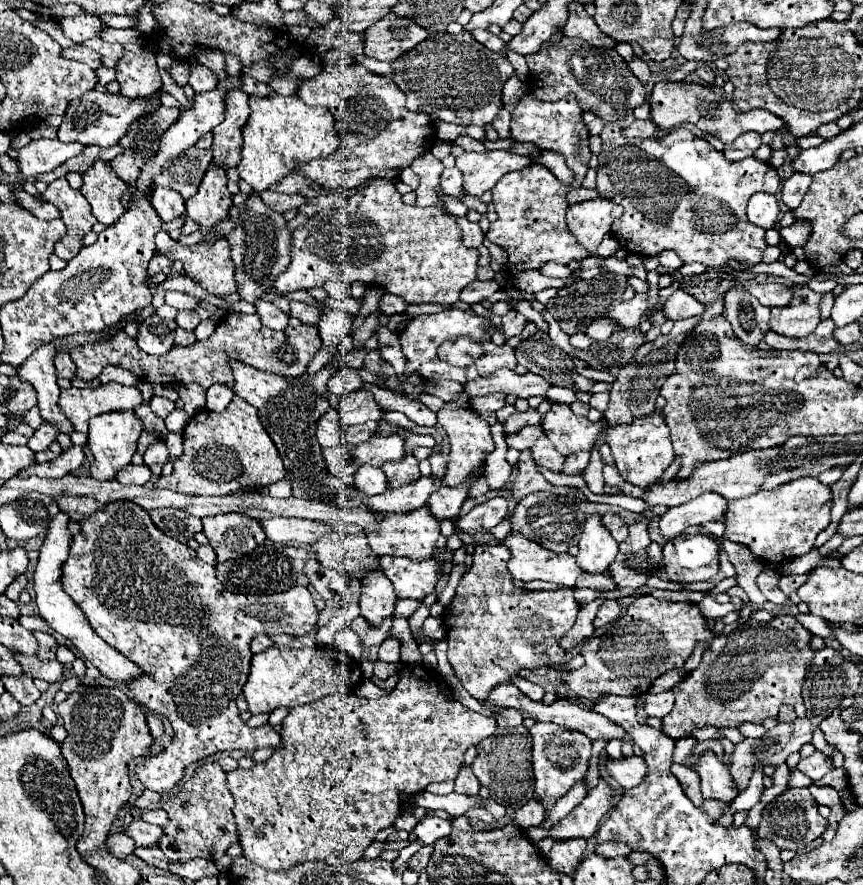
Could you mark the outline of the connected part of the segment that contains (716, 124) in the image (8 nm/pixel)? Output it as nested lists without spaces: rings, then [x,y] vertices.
[[[657,82],[653,86],[651,92],[651,120],[659,126],[659,128],[673,128],[677,124],[685,124],[691,122],[695,124],[699,130],[703,132],[711,132],[717,138],[721,138],[725,144],[731,144],[737,136],[745,134],[745,132],[777,132],[781,128],[785,128],[785,122],[775,116],[773,112],[767,110],[749,110],[749,112],[737,112],[729,100],[721,98],[717,92],[713,92],[707,86],[695,84],[695,82]]]

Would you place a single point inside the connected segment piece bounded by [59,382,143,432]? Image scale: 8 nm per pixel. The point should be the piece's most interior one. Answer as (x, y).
(78, 404)

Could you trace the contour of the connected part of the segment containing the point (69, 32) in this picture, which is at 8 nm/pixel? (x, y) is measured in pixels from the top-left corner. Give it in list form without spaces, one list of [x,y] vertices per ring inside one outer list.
[[[75,16],[75,18],[59,18],[59,24],[67,38],[73,42],[85,42],[91,38],[99,38],[103,30],[107,30],[107,24],[101,22],[97,16]]]

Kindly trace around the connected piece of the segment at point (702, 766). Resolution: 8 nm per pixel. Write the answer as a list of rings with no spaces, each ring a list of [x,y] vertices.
[[[705,750],[699,756],[689,756],[695,772],[701,776],[701,794],[703,798],[717,798],[723,802],[731,802],[737,792],[727,776],[727,766],[715,756],[715,752]]]

